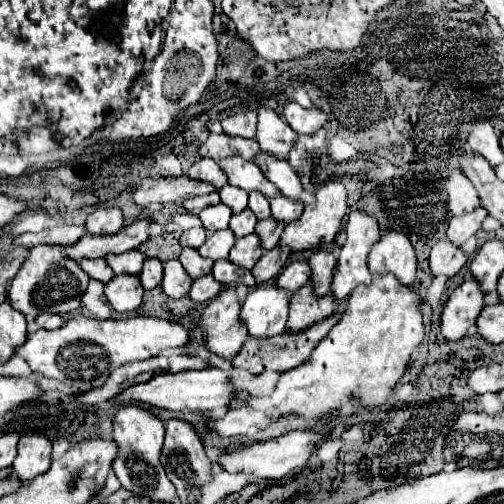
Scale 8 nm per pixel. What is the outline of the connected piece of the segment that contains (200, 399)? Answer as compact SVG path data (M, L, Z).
M219 368L187 370L187 372L177 372L177 374L159 374L157 378L151 378L145 384L137 384L135 388L127 388L127 392L121 392L117 396L119 404L127 404L129 400L153 404L155 408L165 408L165 410L209 412L215 408L229 406L229 402L231 402L229 374L225 370L219 370Z

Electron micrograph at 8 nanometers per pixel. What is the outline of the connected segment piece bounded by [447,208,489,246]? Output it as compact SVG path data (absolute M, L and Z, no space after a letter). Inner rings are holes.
M477 208L473 212L467 212L467 214L461 214L461 216L455 216L449 220L449 228L447 228L447 238L461 246L469 236L477 234L479 228L481 228L481 222L487 218L487 210L483 208Z

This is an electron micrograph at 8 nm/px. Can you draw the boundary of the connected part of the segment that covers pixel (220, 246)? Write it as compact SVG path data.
M231 228L227 230L217 230L217 232L209 232L205 244L199 248L199 252L211 260L221 260L229 256L229 250L235 244L235 236L231 234Z

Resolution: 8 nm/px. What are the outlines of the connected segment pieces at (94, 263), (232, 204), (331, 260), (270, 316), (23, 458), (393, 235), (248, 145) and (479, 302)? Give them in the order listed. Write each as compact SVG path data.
M83 258L79 262L79 266L95 280L107 284L111 278L113 278L113 272L111 272L111 266L105 262L105 258Z
M227 184L219 190L219 196L221 196L221 202L233 210L233 214L239 214L241 210L247 208L247 192L243 192L241 188Z
M315 250L311 256L311 282L315 286L315 294L323 296L327 292L331 292L331 284L333 284L333 276L335 276L335 268L337 268L337 258L327 252L327 250Z
M273 280L255 286L243 302L243 320L255 338L275 336L285 330L289 318L291 292L279 288Z
M27 432L19 438L17 458L13 462L13 470L21 482L31 482L39 474L45 474L51 466L51 450L53 442L39 434Z
M387 230L369 252L369 270L373 274L391 272L399 282L413 286L417 258L409 236L399 230Z
M211 132L207 136L205 142L201 142L199 150L197 150L201 156L211 156L215 160L223 158L223 156L233 156L233 154L239 154L247 160L253 160L255 158L255 152L259 152L259 144L255 140L245 140L245 138L239 138L239 136L229 136L229 134L215 134Z
M467 276L445 302L445 308L441 312L441 334L447 340L463 338L467 330L477 322L483 306L485 294L479 282L473 276Z

